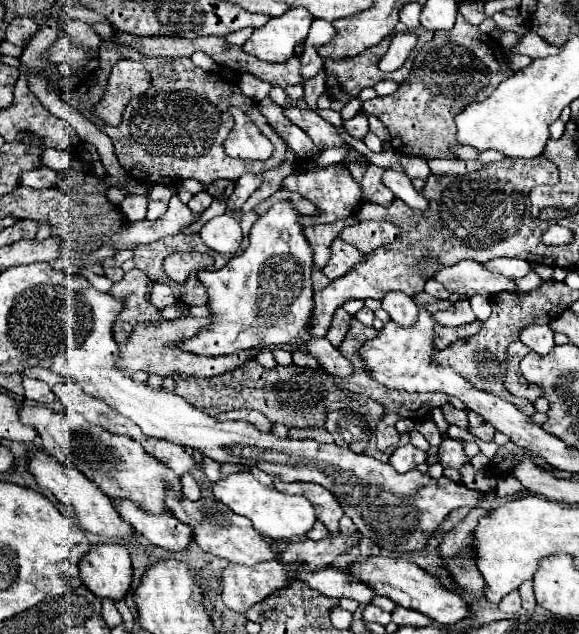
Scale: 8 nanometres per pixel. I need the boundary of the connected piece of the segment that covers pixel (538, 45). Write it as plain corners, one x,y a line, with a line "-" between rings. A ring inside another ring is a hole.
528,31
528,35
522,35
516,45
508,47
508,51
516,53
516,55
528,55
532,59
538,59
538,57
556,55
558,47
546,45
546,41
542,41
542,37
538,37
534,31

